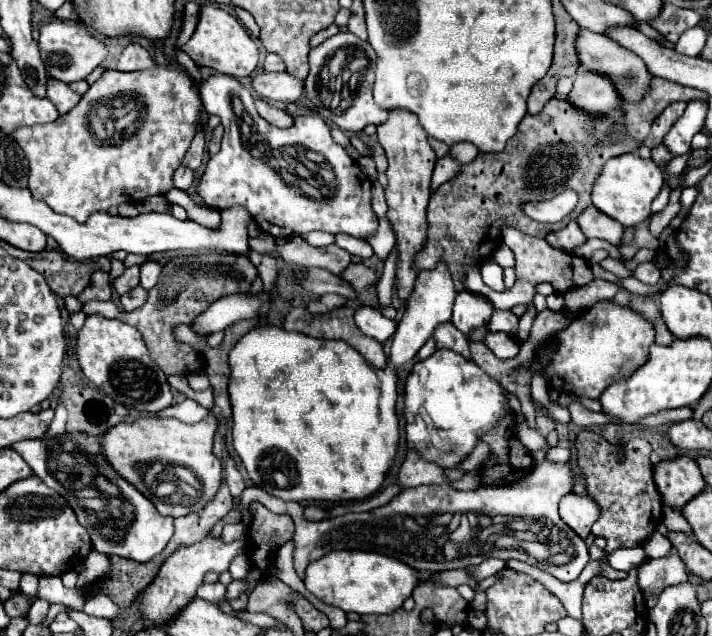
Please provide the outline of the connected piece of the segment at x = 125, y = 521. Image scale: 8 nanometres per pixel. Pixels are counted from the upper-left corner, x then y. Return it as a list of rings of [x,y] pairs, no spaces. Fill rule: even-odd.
[[[64,433],[48,441],[18,441],[14,451],[30,465],[48,487],[54,487],[78,515],[80,525],[86,527],[92,539],[92,549],[108,557],[128,557],[134,561],[150,561],[160,555],[174,533],[174,519],[164,517],[158,509],[128,481],[124,481],[110,465],[100,457],[100,445],[88,443],[82,433]]]

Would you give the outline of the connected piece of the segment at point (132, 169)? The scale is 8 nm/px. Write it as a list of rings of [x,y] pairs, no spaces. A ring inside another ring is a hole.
[[[154,65],[152,69],[142,69],[142,71],[130,71],[130,73],[124,73],[124,71],[116,71],[116,69],[108,69],[108,71],[104,71],[102,73],[102,77],[82,95],[82,99],[80,99],[80,103],[72,109],[72,111],[68,111],[66,115],[60,115],[54,123],[48,123],[48,125],[32,125],[32,127],[24,127],[24,129],[16,129],[16,133],[12,133],[12,137],[18,141],[18,145],[24,149],[24,153],[26,153],[26,159],[28,159],[28,163],[30,163],[30,177],[28,177],[28,189],[30,189],[30,193],[32,193],[32,197],[36,199],[36,201],[44,201],[46,205],[50,205],[56,213],[64,213],[64,215],[68,215],[68,217],[72,217],[72,219],[76,219],[76,221],[88,221],[88,217],[92,215],[92,213],[98,213],[98,211],[108,211],[110,207],[118,207],[120,203],[134,203],[134,199],[136,197],[150,197],[150,195],[164,195],[168,189],[172,189],[174,187],[174,183],[172,183],[172,175],[174,175],[174,171],[182,165],[182,159],[184,159],[184,155],[186,155],[186,151],[188,151],[188,147],[190,147],[190,143],[192,143],[192,139],[194,139],[194,135],[196,135],[196,127],[198,127],[198,123],[200,123],[200,117],[202,117],[202,101],[200,101],[200,83],[190,75],[190,71],[186,69],[186,67],[168,67],[168,65]],[[118,93],[132,93],[134,97],[138,97],[138,101],[144,105],[144,109],[146,109],[146,113],[142,115],[142,125],[136,129],[136,133],[134,135],[130,135],[128,139],[124,139],[124,141],[120,141],[120,143],[114,143],[114,145],[110,145],[110,143],[96,143],[96,139],[94,139],[94,135],[90,133],[90,121],[88,121],[88,115],[90,115],[90,111],[94,109],[94,105],[98,103],[98,101],[106,101],[106,99],[112,99],[112,97],[116,97]]]

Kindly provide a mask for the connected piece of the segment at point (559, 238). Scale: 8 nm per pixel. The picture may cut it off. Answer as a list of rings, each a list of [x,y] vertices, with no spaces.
[[[570,221],[564,229],[548,233],[548,235],[546,235],[546,241],[548,241],[552,247],[556,247],[556,249],[570,251],[570,249],[582,245],[582,243],[586,241],[586,237],[584,237],[584,233],[580,231],[578,223],[576,223],[576,221]]]

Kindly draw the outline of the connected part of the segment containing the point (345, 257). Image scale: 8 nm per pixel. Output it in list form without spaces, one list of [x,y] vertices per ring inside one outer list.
[[[280,237],[276,241],[280,257],[302,267],[320,267],[340,275],[350,265],[350,253],[336,245],[312,247],[302,237]]]

